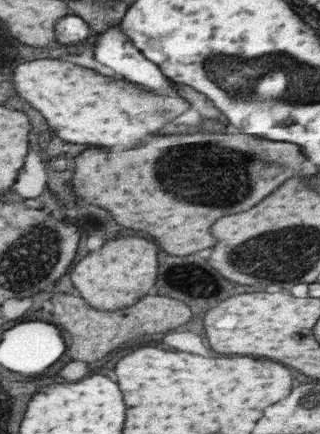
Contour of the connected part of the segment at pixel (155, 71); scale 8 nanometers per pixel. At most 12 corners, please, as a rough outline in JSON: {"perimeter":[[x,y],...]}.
{"perimeter":[[120,25],[102,33],[96,61],[156,91],[174,81],[132,45]]}

